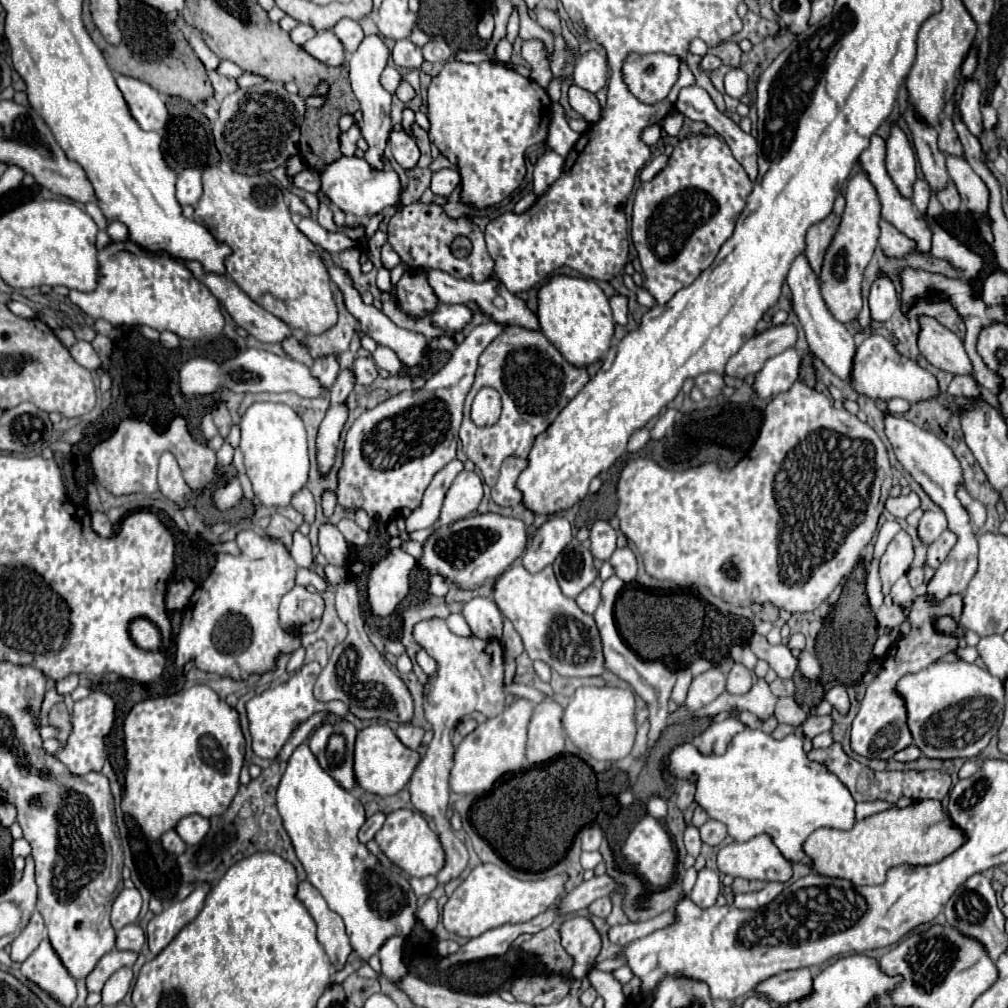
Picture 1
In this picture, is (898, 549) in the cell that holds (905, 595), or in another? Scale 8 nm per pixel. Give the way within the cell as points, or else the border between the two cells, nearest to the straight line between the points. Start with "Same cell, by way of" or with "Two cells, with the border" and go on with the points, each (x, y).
Two cells, with the border (890, 594), (890, 590), (893, 588), (893, 585), (902, 576), (906, 576)

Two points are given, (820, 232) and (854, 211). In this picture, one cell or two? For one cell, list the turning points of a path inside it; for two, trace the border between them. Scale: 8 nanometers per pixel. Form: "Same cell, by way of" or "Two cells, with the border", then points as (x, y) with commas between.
Two cells, with the border (818, 274), (821, 272), (825, 251), (833, 240), (846, 205), (844, 195)

